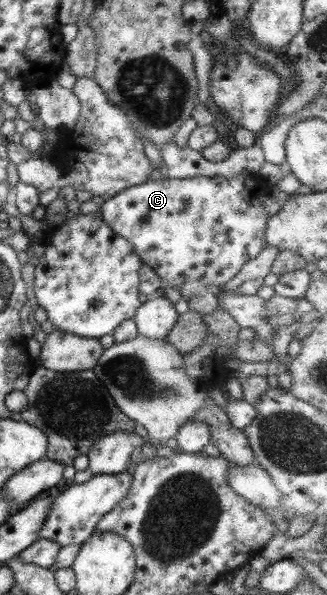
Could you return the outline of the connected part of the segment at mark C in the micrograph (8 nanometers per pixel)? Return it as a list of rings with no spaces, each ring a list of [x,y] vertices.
[[[238,173],[237,175],[229,176],[230,178],[195,176],[196,178],[186,179],[164,179],[164,180],[146,180],[143,184],[130,186],[118,192],[115,196],[111,196],[108,200],[101,202],[98,206],[98,213],[104,224],[111,228],[118,236],[121,236],[135,250],[142,265],[150,267],[155,275],[159,278],[161,286],[169,284],[176,290],[187,281],[197,280],[201,282],[208,291],[214,295],[218,294],[220,285],[226,284],[236,273],[242,268],[245,262],[253,259],[265,247],[265,228],[267,227],[268,215],[266,208],[262,207],[262,201],[266,200],[266,196],[270,193],[270,186],[258,174],[253,173]]]

